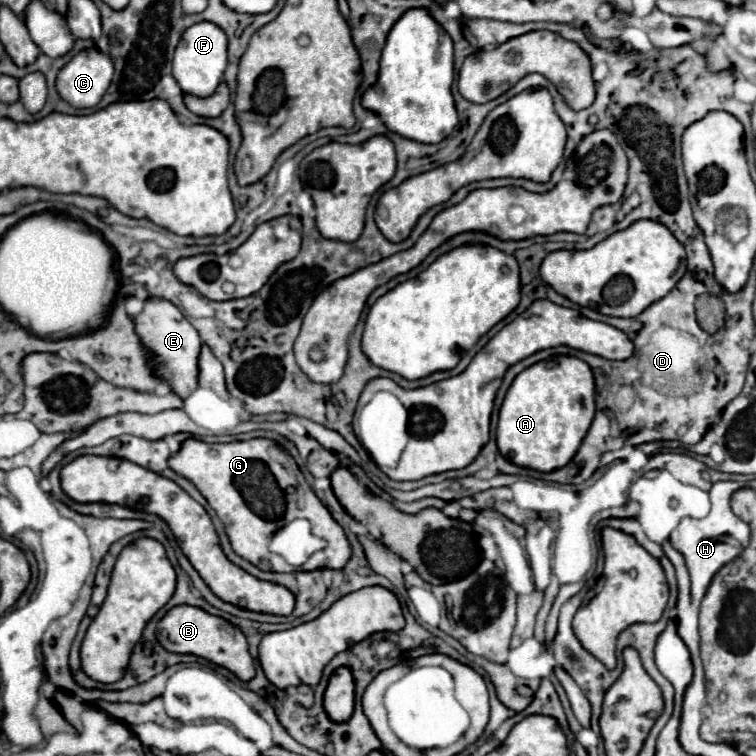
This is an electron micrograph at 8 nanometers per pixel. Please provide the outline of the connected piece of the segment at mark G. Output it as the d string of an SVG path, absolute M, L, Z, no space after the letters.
M187 438L179 452L169 460L171 470L179 476L191 480L199 492L205 496L209 506L215 510L217 518L223 522L229 536L231 548L237 556L249 560L261 570L271 572L293 572L295 566L285 562L279 554L269 552L269 538L295 518L305 518L311 522L311 532L327 542L321 552L315 552L301 570L321 570L321 568L343 568L351 556L351 546L343 528L333 520L329 510L313 494L311 486L305 482L301 470L281 460L273 460L271 448L273 440L255 438L247 442L229 444L207 444L195 438Z

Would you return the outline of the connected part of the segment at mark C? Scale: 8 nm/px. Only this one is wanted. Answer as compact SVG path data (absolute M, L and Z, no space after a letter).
M97 48L79 52L57 74L57 92L73 108L93 108L111 84L113 62Z

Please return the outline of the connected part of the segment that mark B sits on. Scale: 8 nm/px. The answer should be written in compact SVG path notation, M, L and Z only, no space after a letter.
M175 606L175 608L171 608L157 626L157 640L161 642L161 646L167 652L195 654L199 658L205 658L213 664L219 664L219 666L231 670L243 682L247 682L255 676L253 658L247 650L247 640L245 640L243 632L237 626L233 626L231 622L227 622L219 616L213 616L213 614L209 614L197 606Z

